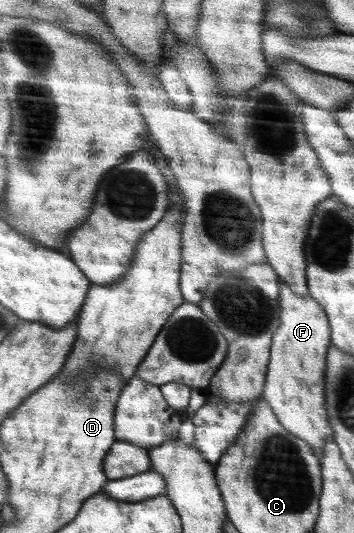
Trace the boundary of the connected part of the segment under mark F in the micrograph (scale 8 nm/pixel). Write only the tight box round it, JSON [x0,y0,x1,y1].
[261,279,334,458]

